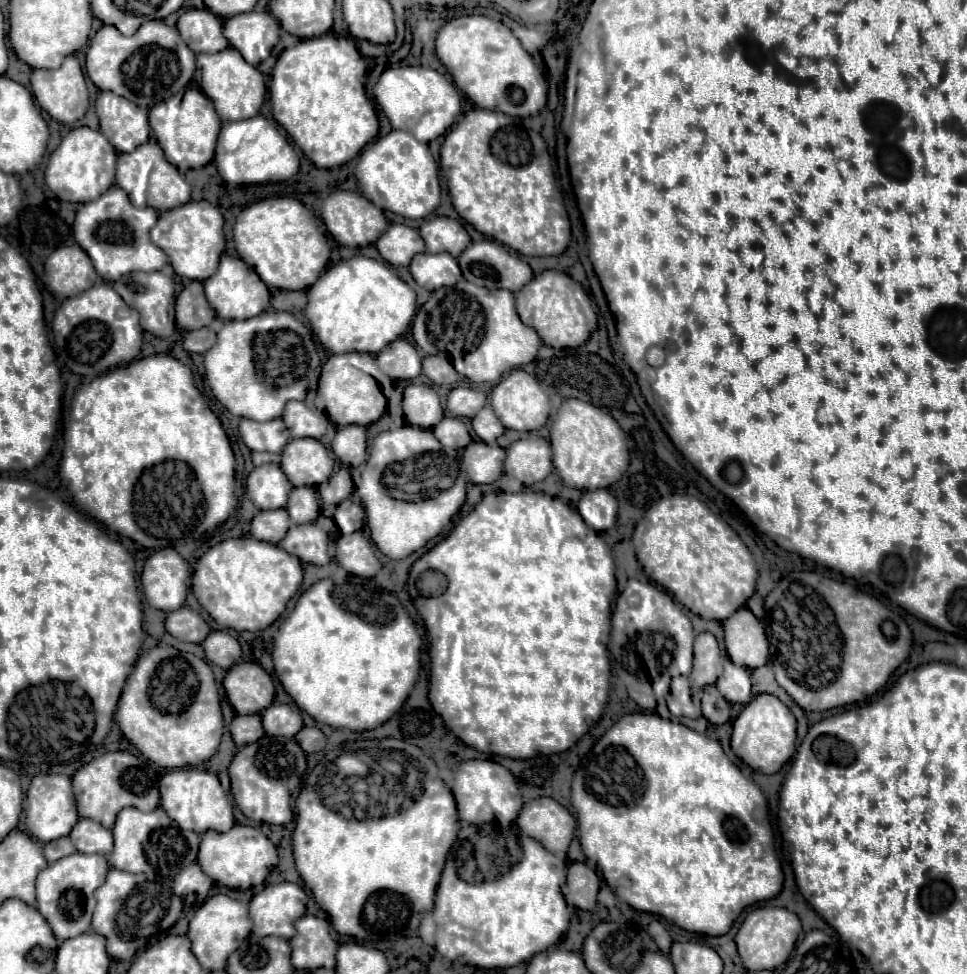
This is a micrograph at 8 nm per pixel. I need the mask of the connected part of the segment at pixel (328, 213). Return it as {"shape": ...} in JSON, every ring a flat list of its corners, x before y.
{"shape":[[336,191,336,193,328,195,324,205,322,205,320,215,322,215,324,223,326,223,326,229,334,235,334,239,340,245,346,245,346,247,372,245,388,229,388,219,386,219,384,211,374,207,374,203,370,203,358,191]]}

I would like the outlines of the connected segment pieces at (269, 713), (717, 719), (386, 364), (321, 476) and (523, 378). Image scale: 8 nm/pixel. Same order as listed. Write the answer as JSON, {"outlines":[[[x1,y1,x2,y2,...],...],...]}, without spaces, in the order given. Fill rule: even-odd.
{"outlines":[[[272,703,266,711,260,713,260,717,268,735,294,737,302,729,302,715,292,705]],[[714,685,704,687,702,715,714,725,722,725,730,719,730,703,720,695,720,691]],[[396,339,376,355,380,371,392,379,414,379,420,375,420,353,406,339]],[[290,439,280,465,294,487,314,487,328,481,334,459,318,439]],[[514,369,510,371,490,393,490,405,494,407,494,413,498,415,498,419,502,421,502,425,506,429,514,429,514,431,536,431,540,429,548,415,550,415,550,401,548,395,540,389,538,381,534,375,528,375,522,369]]]}

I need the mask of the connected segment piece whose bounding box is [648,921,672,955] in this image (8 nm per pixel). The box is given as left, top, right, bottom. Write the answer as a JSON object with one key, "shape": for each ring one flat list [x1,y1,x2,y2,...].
{"shape":[[652,921,652,923,648,925,648,931,650,931,652,939,658,943,658,949,662,951,662,955,668,955,668,953,670,953,672,939,670,939,670,933,666,931,666,927,664,927,660,921]]}

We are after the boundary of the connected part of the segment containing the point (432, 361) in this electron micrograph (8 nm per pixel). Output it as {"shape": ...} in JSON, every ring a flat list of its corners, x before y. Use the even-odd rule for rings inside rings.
{"shape":[[424,357,422,373,436,385,452,385,458,381,458,373,454,371,452,363,444,357]]}

